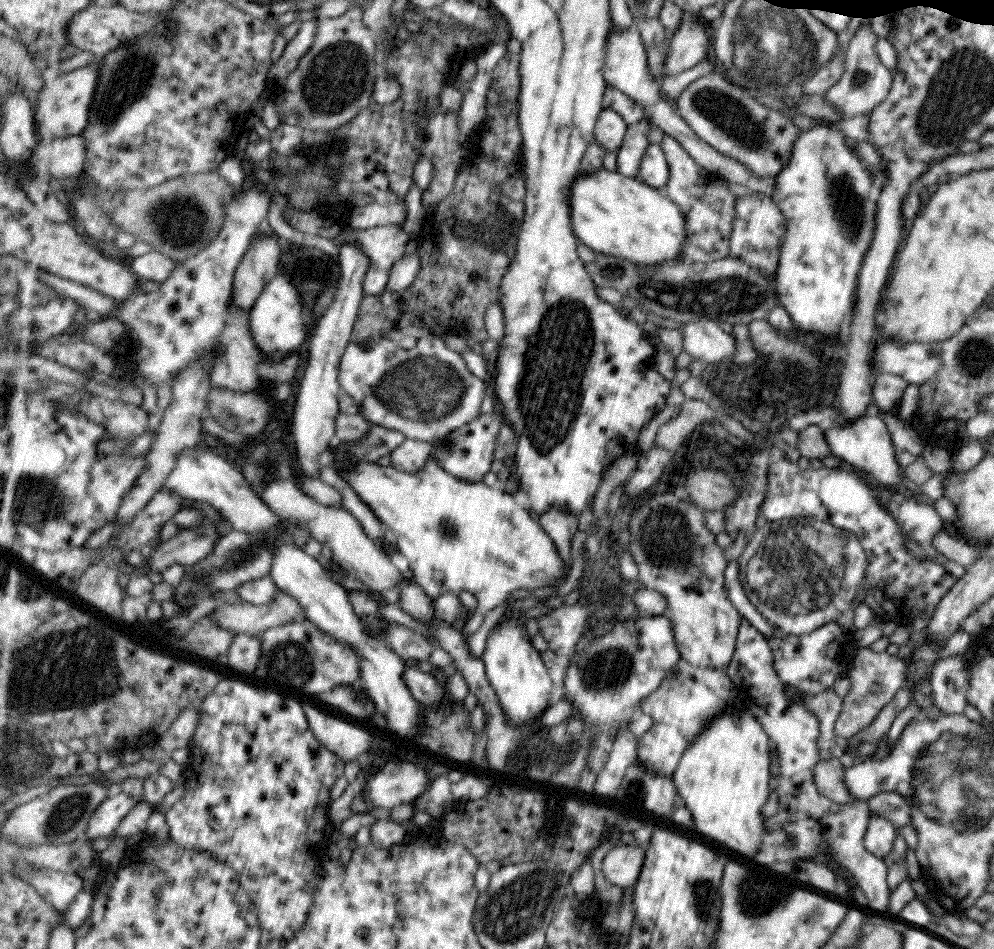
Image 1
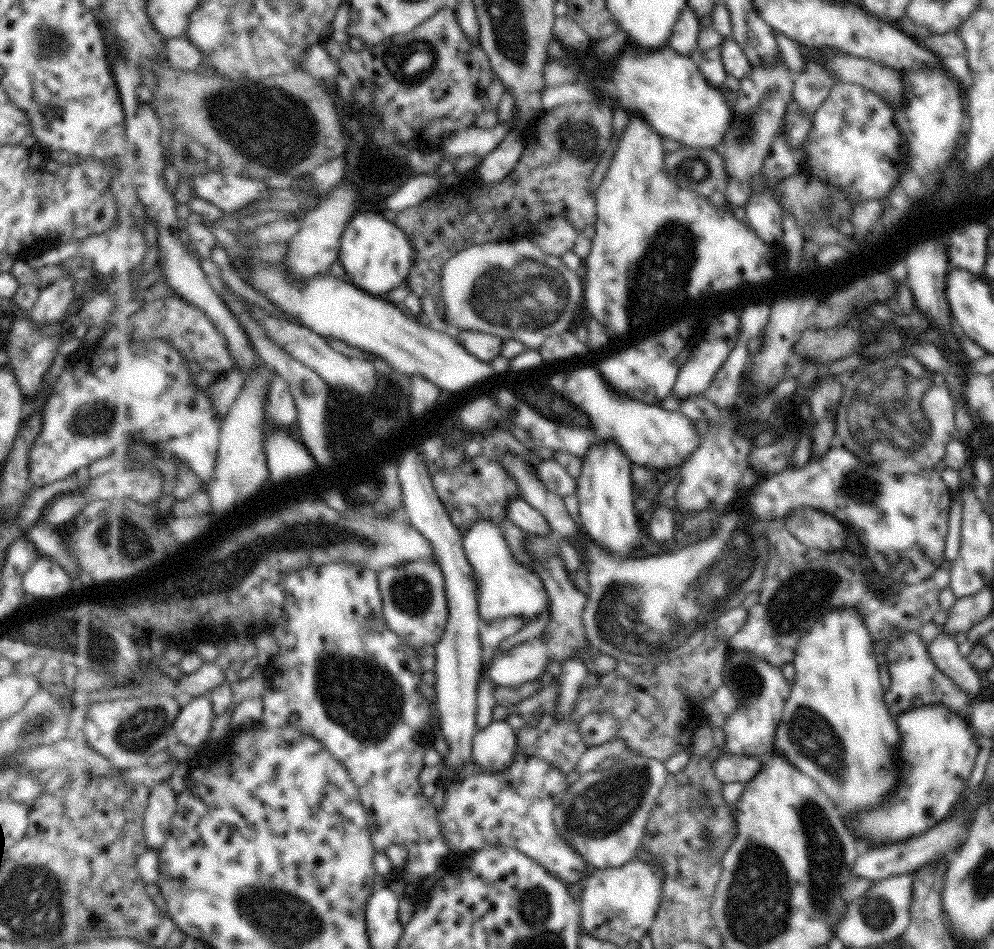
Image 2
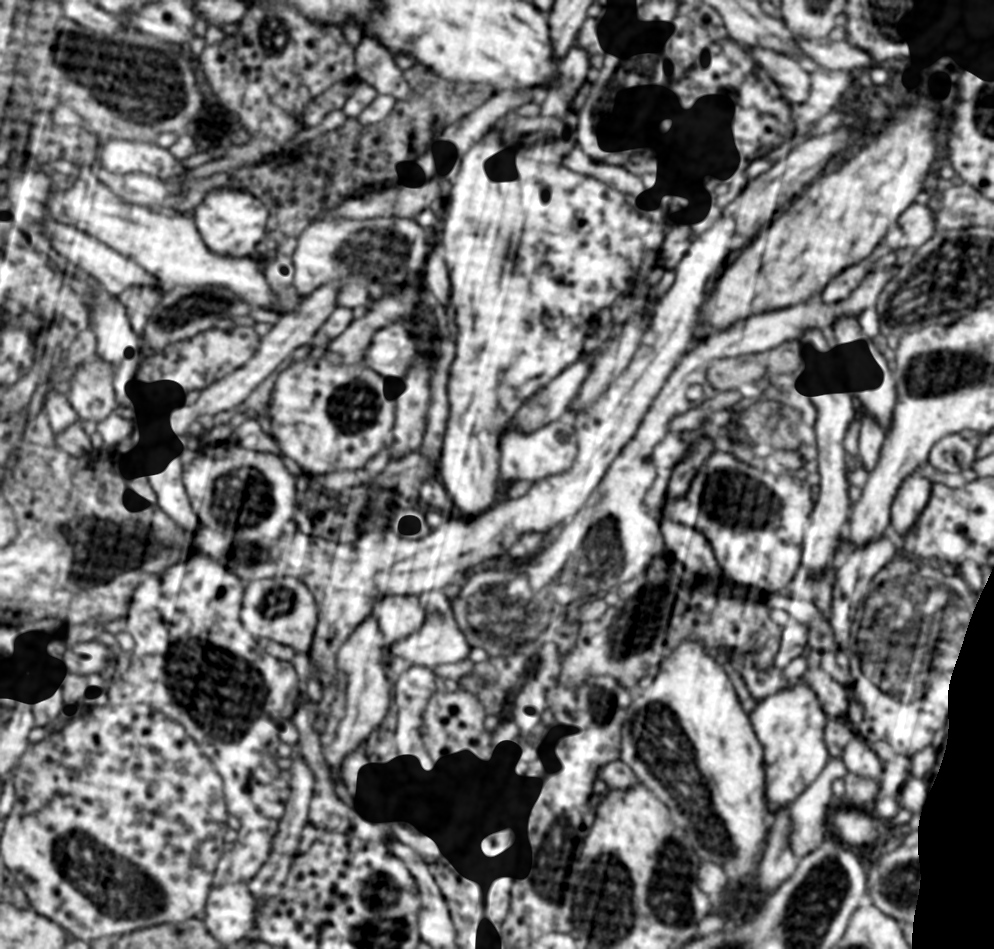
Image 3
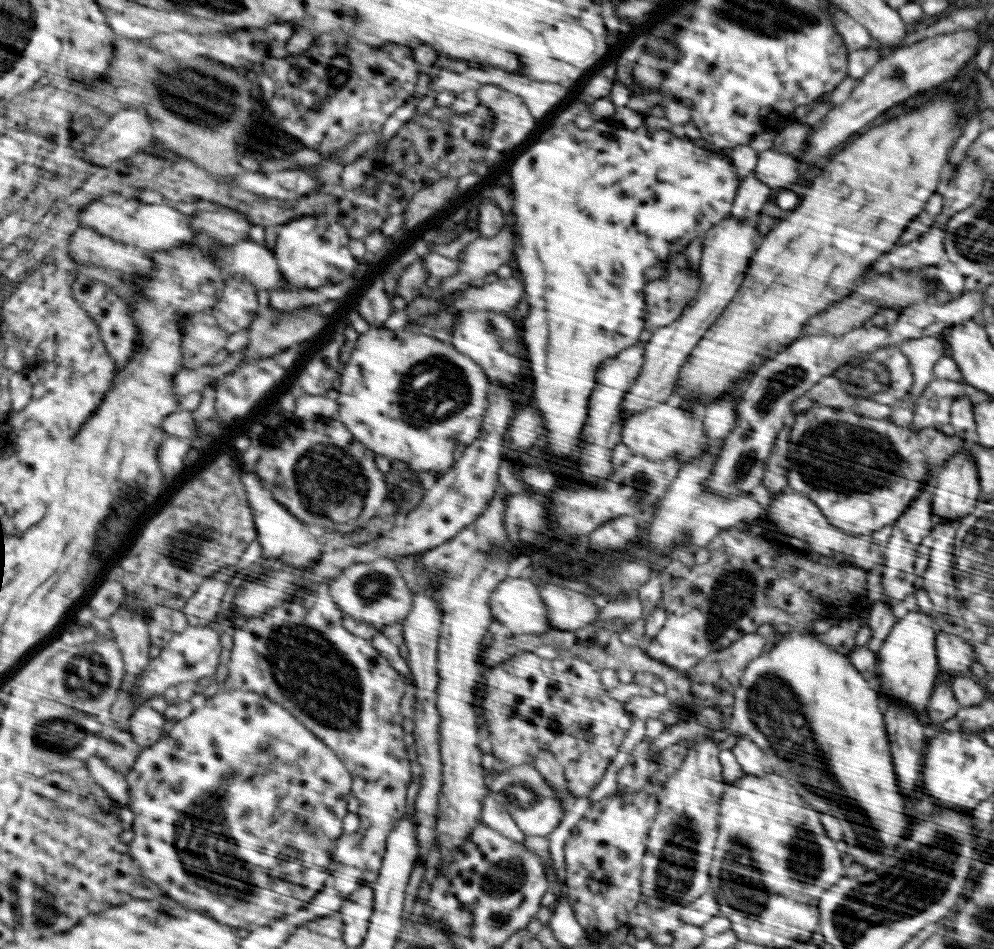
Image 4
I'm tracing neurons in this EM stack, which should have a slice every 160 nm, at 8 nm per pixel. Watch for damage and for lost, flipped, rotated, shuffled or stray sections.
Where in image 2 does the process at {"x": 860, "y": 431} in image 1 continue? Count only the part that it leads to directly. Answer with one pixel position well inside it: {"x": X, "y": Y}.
{"x": 969, "y": 300}

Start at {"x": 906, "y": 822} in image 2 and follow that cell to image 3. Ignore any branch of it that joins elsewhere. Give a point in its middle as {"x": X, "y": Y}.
{"x": 791, "y": 724}

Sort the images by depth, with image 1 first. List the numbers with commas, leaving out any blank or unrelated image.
1, 2, 3, 4

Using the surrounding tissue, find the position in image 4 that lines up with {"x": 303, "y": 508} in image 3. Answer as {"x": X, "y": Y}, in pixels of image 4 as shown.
{"x": 383, "y": 487}

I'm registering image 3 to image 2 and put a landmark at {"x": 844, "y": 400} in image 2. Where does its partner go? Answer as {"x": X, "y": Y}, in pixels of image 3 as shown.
{"x": 713, "y": 418}

